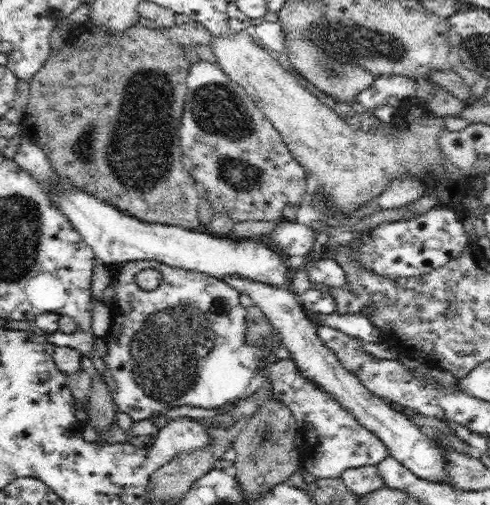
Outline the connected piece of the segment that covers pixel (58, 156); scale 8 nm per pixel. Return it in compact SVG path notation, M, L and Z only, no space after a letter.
M190 19L180 26L174 24L169 28L148 28L138 22L121 33L108 32L105 27L98 27L88 22L74 26L65 41L65 45L57 52L52 52L45 64L29 80L29 100L27 109L23 115L24 134L28 135L35 144L43 149L54 168L58 178L72 184L72 188L78 188L83 193L95 196L103 202L111 204L120 212L129 214L144 222L164 225L178 225L194 230L199 226L198 205L201 198L201 189L195 183L190 172L182 164L182 153L180 153L180 136L178 127L182 119L183 107L187 96L187 75L192 63L188 61L187 52L182 52L182 46L191 48L196 44L210 44L212 34L208 28L200 22Z

